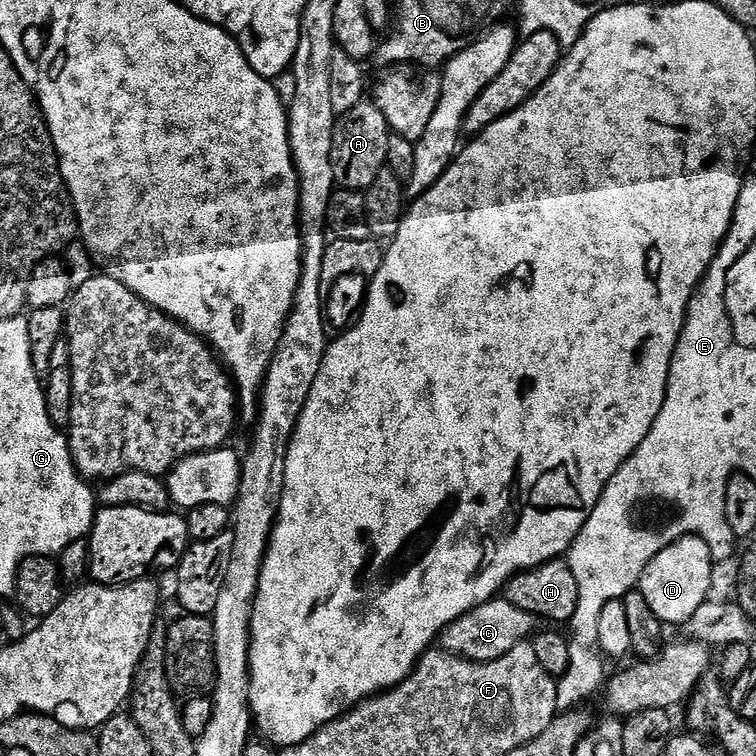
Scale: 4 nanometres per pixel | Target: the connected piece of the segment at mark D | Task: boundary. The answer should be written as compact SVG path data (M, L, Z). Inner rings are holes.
M684 536L670 546L666 546L666 550L658 553L644 567L644 573L640 576L638 593L664 626L669 626L669 624L687 625L694 610L698 610L698 606L702 606L709 599L708 591L712 588L712 564L714 565L714 557L712 551L708 549L707 542L697 536Z

